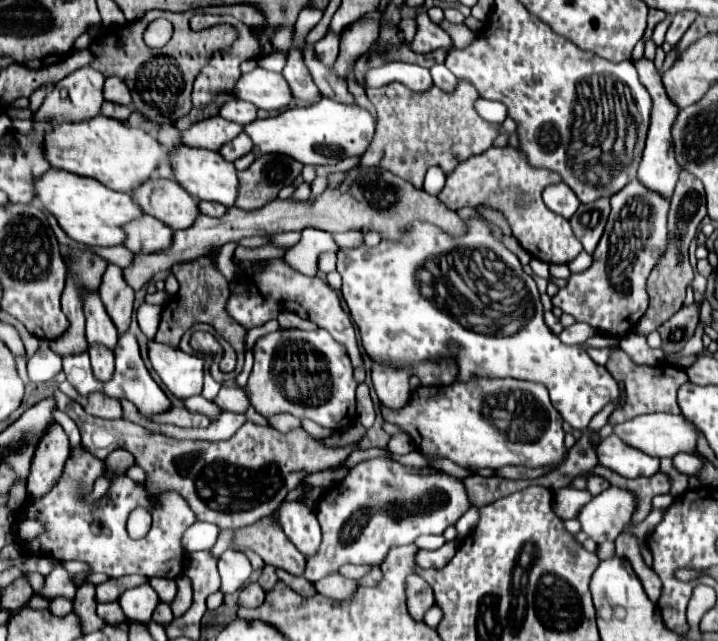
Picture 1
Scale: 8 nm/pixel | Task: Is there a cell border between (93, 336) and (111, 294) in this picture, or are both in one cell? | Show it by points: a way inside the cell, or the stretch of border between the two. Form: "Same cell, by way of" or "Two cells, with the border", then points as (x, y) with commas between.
Two cells, with the border (97, 293), (100, 295), (104, 308), (112, 319), (114, 326), (118, 329), (119, 334)

